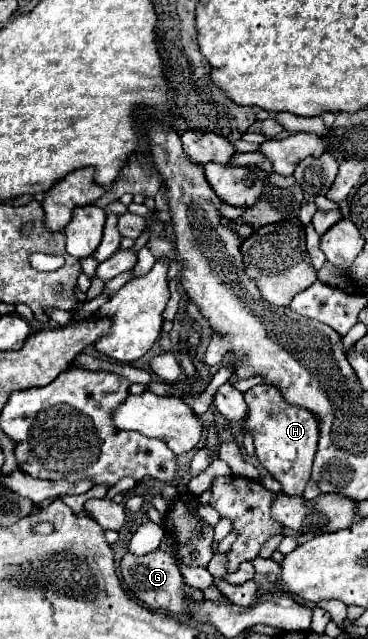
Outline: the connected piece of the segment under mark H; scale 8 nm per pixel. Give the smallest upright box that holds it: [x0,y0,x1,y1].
[244,385,318,495]

